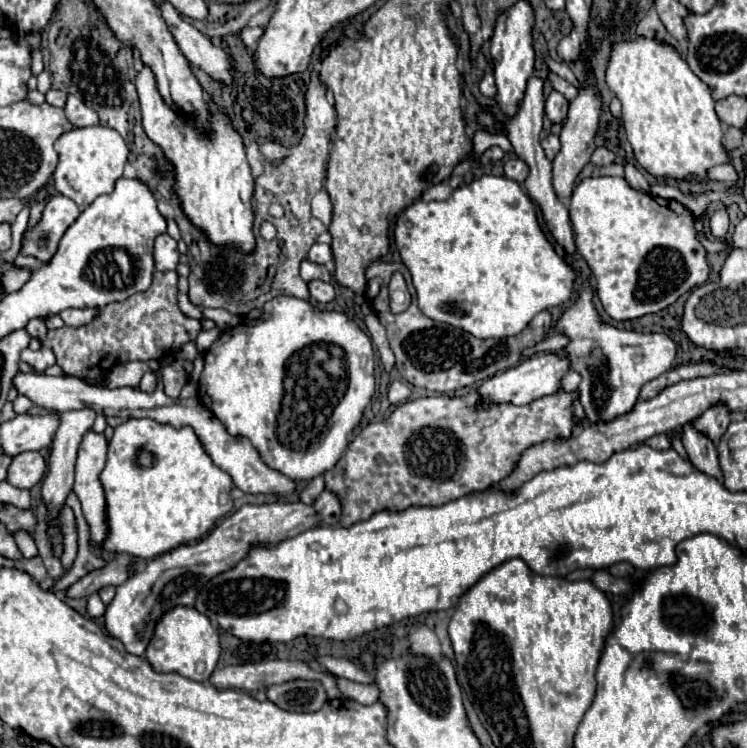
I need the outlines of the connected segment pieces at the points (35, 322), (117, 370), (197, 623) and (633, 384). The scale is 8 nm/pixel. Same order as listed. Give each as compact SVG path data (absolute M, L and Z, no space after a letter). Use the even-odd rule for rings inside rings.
M32 319L30 323L28 323L28 335L32 335L32 337L38 337L40 341L44 341L44 337L46 337L46 333L48 333L48 329L46 329L46 325L44 325L44 319Z
M134 361L134 363L122 363L116 365L108 379L110 379L110 389L114 387L138 387L142 375L146 371L156 371L158 369L158 361Z
M174 607L172 611L166 611L160 617L160 623L156 623L154 637L150 639L150 645L146 649L146 659L160 673L174 671L182 677L202 683L202 681L208 681L208 677L212 675L218 663L218 657L220 657L218 643L220 643L218 631L212 627L206 615L202 615L194 607Z
M584 285L578 301L564 311L556 329L570 337L570 343L564 349L564 355L570 357L572 369L582 375L580 383L580 403L586 411L588 423L612 421L620 415L632 411L638 401L638 393L644 383L662 375L674 365L676 357L676 341L666 333L636 333L636 331L620 331L616 327L608 327L600 321L594 305L590 285Z

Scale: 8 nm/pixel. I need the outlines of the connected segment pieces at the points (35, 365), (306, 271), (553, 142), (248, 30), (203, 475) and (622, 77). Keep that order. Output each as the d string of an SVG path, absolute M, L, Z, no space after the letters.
M42 347L38 351L24 349L22 351L22 361L26 361L36 371L44 371L46 367L52 367L56 363L56 357L54 357L54 353L48 347Z
M304 259L300 263L300 275L302 275L302 279L306 283L312 281L312 279L322 279L322 281L330 281L332 279L330 273L328 273L328 269L324 265L316 265L316 263L308 261L308 259Z
M548 135L546 139L542 139L542 147L546 151L546 157L552 161L556 157L556 153L560 151L560 141L558 141L558 135Z
M244 27L244 31L242 31L242 41L244 41L248 47L252 47L252 45L258 43L258 39L262 37L262 33L264 33L264 27Z
M148 417L120 423L108 445L108 459L100 481L104 485L108 509L108 537L102 547L116 553L128 553L136 559L152 559L178 545L198 541L218 519L232 511L232 477L214 465L192 427L176 429Z
M634 37L628 43L612 43L612 53L606 67L606 83L622 103L622 125L626 137L634 149L636 161L642 169L656 175L658 179L682 179L688 173L696 173L698 181L704 181L706 169L728 163L728 151L722 145L722 123L714 113L714 99L710 87L694 75L688 63L678 55L678 51L660 43L658 39Z

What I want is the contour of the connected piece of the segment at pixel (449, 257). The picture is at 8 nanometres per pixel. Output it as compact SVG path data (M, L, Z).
M484 175L470 185L454 189L446 201L412 203L398 215L394 241L404 265L412 273L422 313L480 339L518 335L536 313L566 303L572 297L572 287L578 277L578 271L546 239L534 201L520 183L506 177Z

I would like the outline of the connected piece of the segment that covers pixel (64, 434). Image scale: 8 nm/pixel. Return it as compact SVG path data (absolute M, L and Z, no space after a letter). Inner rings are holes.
M82 409L82 411L66 411L66 413L58 413L60 415L60 427L56 431L56 437L52 441L52 453L50 453L50 463L48 463L48 473L42 481L42 501L46 505L46 517L48 517L48 537L52 541L52 551L56 557L62 555L64 551L64 543L62 543L62 529L58 523L58 515L66 503L68 493L72 491L74 485L74 463L76 463L76 451L82 443L84 433L92 427L96 413L92 409Z

